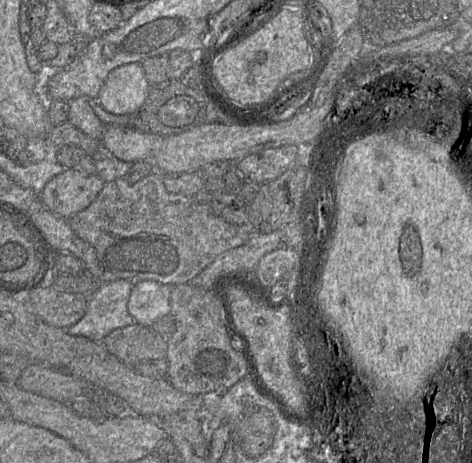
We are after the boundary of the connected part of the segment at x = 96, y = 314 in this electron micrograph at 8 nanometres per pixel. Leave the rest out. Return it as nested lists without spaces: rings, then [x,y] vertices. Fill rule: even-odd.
[[[129,280],[100,282],[96,291],[87,299],[86,313],[82,319],[65,330],[71,335],[83,336],[101,342],[113,330],[135,324],[134,318],[128,311],[133,285],[134,282]]]

